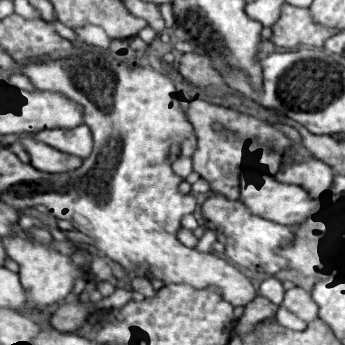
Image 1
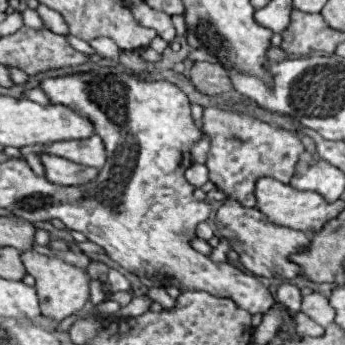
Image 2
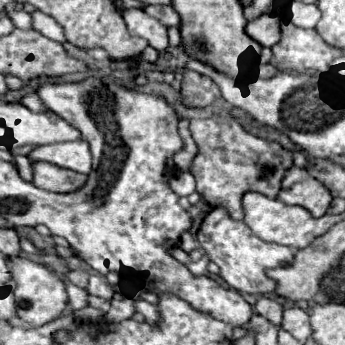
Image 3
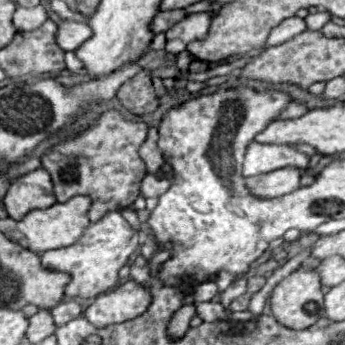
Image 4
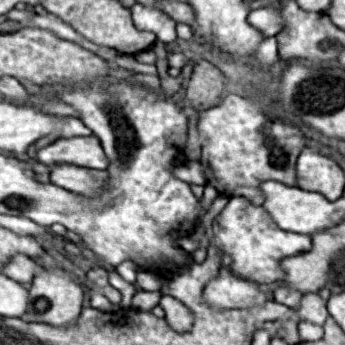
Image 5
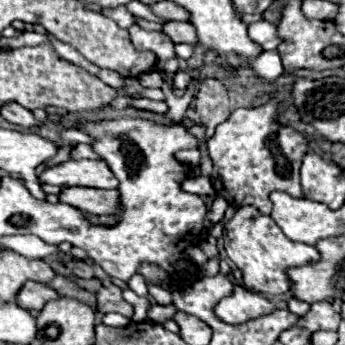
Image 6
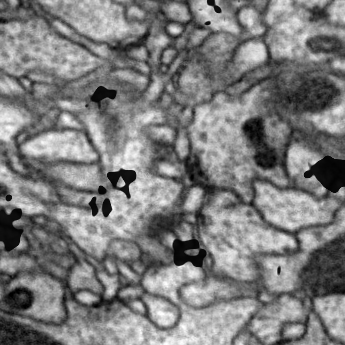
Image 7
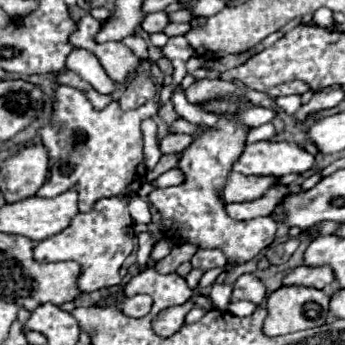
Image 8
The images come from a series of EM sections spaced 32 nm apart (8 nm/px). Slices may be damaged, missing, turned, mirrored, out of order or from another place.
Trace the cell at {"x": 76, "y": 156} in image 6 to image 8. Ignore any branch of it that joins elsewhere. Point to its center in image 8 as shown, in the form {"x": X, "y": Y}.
{"x": 266, "y": 133}

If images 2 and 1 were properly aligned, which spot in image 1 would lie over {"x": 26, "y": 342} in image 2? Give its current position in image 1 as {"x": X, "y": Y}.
{"x": 8, "y": 329}

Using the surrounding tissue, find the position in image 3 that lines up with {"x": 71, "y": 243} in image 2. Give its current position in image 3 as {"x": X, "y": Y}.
{"x": 54, "y": 247}

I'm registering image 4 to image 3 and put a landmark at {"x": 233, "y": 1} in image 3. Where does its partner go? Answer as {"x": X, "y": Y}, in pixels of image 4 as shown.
{"x": 100, "y": 4}

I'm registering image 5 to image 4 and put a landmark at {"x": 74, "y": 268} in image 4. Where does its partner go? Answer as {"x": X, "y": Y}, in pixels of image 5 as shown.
{"x": 278, "y": 252}

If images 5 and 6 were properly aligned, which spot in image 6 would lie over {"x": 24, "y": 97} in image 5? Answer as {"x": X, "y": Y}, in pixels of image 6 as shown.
{"x": 29, "y": 121}

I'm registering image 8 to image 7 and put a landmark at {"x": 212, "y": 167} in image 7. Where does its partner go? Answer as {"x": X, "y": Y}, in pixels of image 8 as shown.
{"x": 120, "y": 176}

